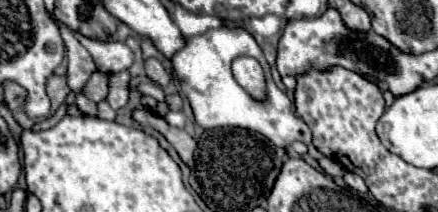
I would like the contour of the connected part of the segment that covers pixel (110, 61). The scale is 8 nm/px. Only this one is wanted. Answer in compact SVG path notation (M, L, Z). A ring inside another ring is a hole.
M75 34L75 36L89 50L93 62L97 64L97 70L103 72L103 74L123 72L123 70L127 70L133 64L133 52L123 42L107 42L107 44L101 44L101 42L89 40L89 38L79 36L79 34Z

